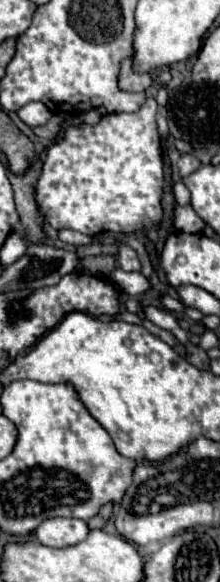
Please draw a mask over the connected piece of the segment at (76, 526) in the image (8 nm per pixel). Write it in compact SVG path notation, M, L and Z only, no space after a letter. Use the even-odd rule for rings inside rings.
M47 519L37 529L39 543L47 547L69 547L83 541L89 533L89 527L81 519Z

